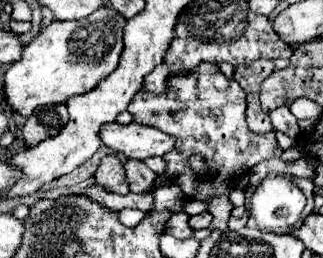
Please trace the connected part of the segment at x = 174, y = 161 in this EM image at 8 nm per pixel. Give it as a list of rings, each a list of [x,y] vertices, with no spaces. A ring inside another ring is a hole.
[[[198,65],[196,73],[188,73],[188,77],[168,77],[168,89],[172,89],[172,93],[136,93],[128,105],[128,113],[136,123],[156,127],[176,139],[172,151],[162,157],[166,169],[156,177],[156,181],[160,181],[160,185],[178,185],[182,191],[194,191],[190,199],[208,203],[208,213],[214,217],[210,229],[226,231],[234,209],[230,193],[238,179],[248,175],[260,161],[280,157],[275,131],[264,136],[248,129],[244,115],[246,93],[234,79],[224,77],[218,65]],[[192,155],[204,159],[206,171],[188,169],[188,159]],[[202,181],[206,185],[198,185]]]

